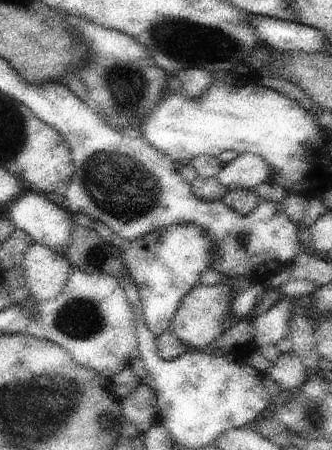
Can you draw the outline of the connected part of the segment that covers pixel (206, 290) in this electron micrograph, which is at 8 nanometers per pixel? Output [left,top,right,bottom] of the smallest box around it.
[171,282,232,350]

